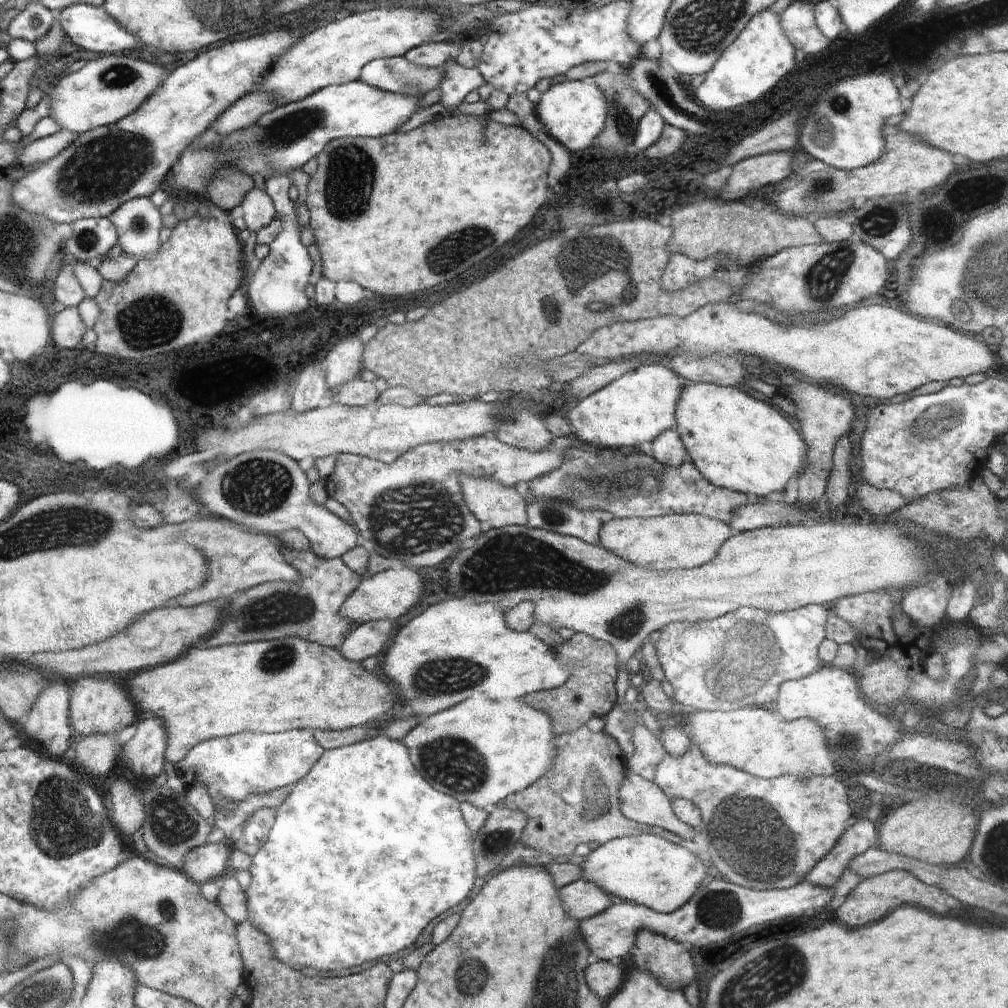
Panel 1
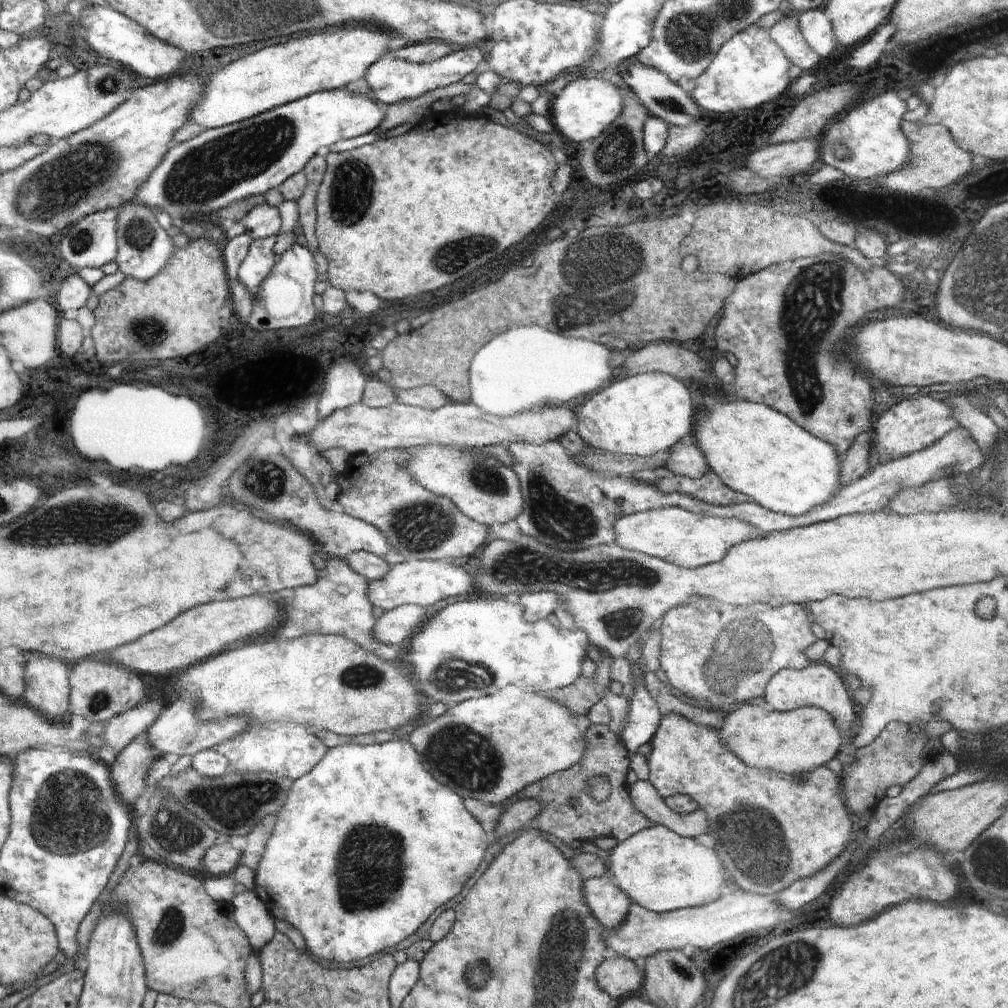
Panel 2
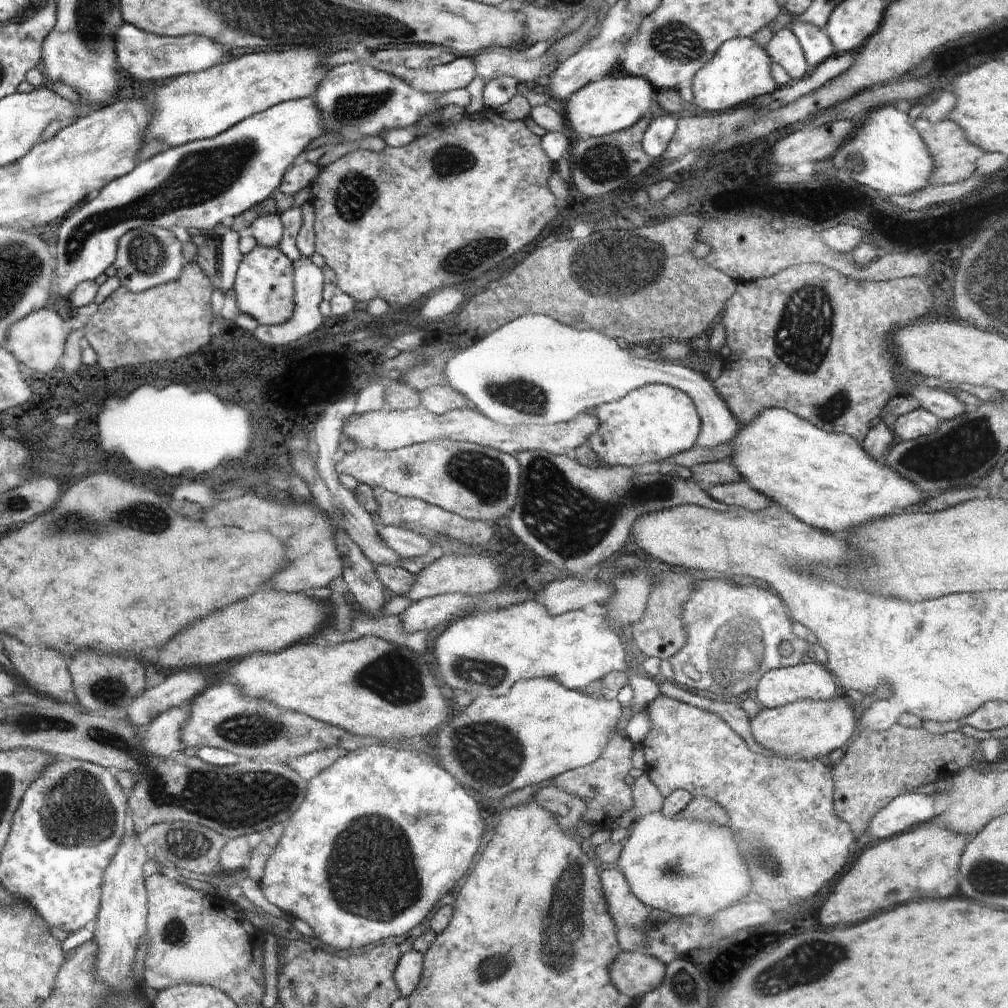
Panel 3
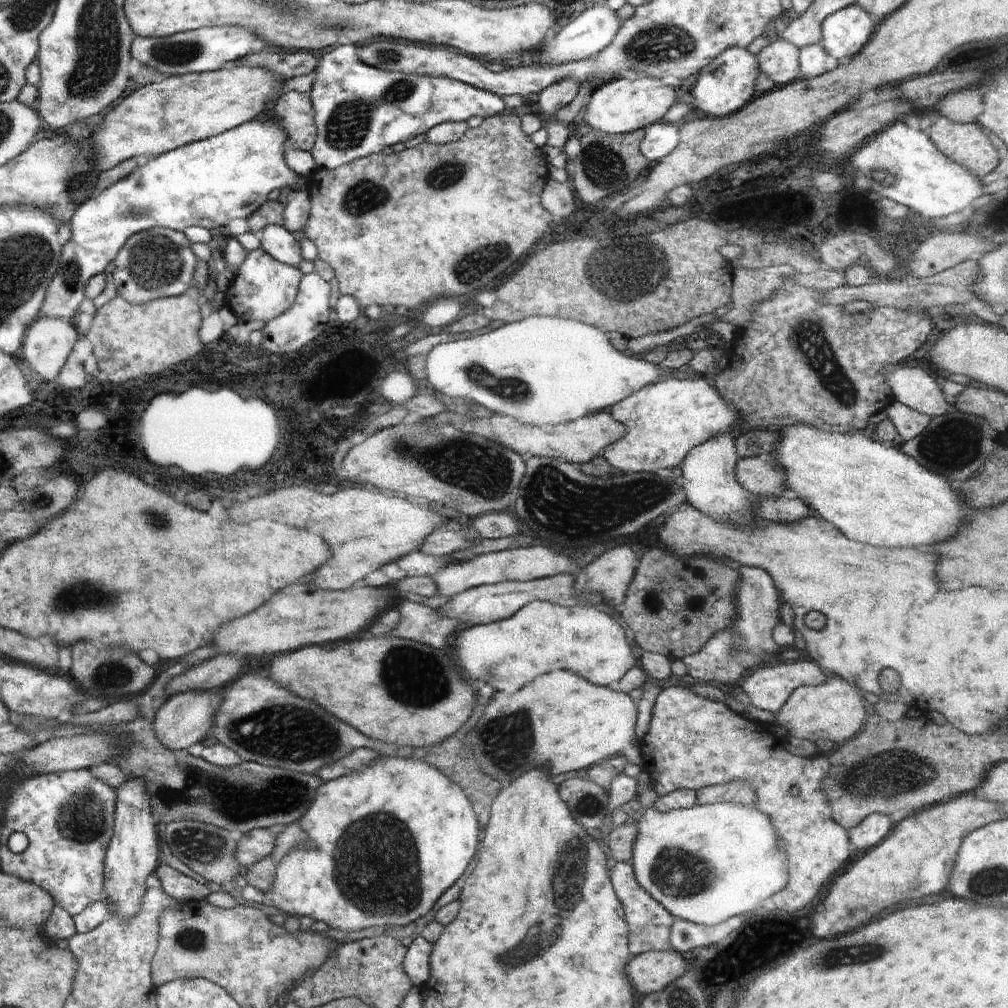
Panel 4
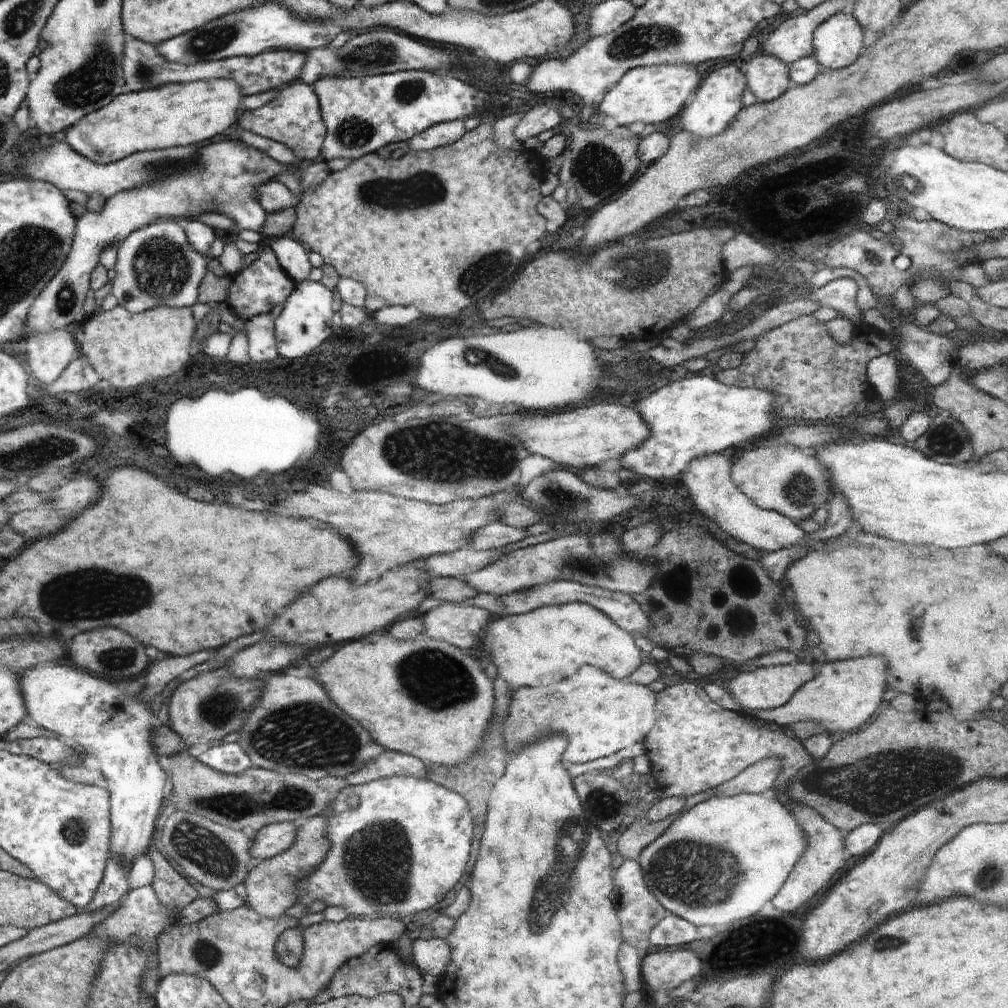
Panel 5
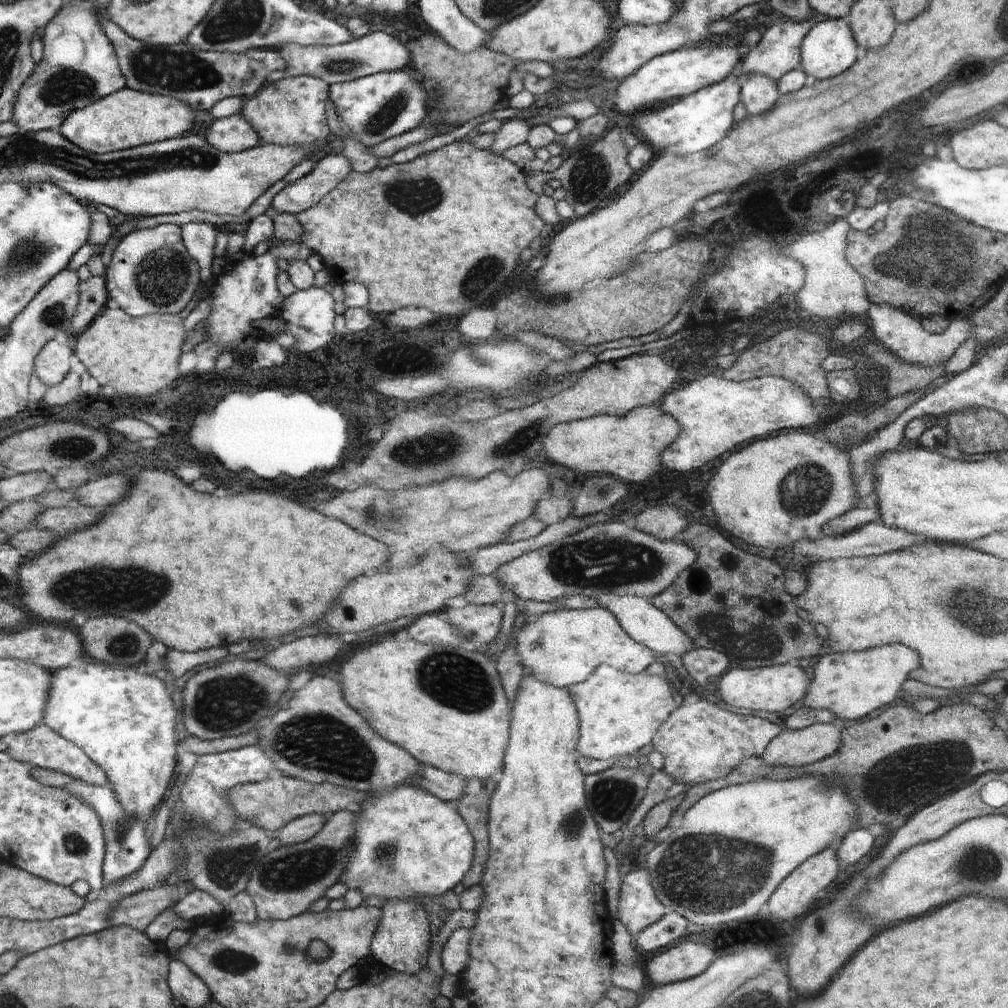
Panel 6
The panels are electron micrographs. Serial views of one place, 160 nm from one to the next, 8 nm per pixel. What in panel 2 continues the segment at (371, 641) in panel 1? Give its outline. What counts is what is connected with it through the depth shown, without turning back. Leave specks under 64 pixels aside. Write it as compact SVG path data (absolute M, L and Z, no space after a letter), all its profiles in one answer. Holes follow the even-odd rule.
M401 605L384 611L377 618L373 639L385 645L405 646L417 628L425 622L424 608L418 605Z

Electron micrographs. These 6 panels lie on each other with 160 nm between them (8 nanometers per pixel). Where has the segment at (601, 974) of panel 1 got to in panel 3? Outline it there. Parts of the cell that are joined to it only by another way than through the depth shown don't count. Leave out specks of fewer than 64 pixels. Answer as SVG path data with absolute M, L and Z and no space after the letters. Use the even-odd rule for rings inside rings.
M620 950L612 964L610 978L622 997L628 1000L654 990L663 981L664 973L665 964L644 950Z

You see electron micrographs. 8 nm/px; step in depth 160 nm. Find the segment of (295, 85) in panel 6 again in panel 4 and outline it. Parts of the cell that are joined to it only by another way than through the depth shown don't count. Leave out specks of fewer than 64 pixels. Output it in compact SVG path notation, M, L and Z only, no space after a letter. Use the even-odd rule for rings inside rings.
M288 91L277 98L274 108L265 116L274 119L298 149L309 151L317 142L314 114L312 98L308 93Z

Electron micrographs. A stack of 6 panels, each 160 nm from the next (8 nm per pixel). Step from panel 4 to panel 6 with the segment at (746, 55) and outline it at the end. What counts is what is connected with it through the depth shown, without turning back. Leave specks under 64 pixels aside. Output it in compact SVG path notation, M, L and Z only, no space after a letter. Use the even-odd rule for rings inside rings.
M730 73L724 80L701 88L683 99L662 103L639 111L630 120L622 124L635 126L639 137L648 142L654 151L674 151L679 155L688 155L709 150L726 136L734 122L734 106L741 101L739 78Z

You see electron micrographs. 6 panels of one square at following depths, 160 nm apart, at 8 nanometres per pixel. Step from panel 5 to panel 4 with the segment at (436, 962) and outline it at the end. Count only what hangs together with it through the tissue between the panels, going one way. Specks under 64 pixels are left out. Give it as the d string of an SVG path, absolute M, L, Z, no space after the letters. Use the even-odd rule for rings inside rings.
M422 936L414 938L409 946L405 972L414 987L420 988L428 982L432 972L432 952L433 943Z

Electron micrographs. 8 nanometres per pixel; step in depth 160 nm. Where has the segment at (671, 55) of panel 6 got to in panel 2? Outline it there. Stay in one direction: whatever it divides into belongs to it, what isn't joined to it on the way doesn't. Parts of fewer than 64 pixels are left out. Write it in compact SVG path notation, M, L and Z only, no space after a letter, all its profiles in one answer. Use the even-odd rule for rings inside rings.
M584 73L576 80L570 81L562 90L562 94L552 98L551 113L554 126L558 126L560 134L572 142L582 144L594 140L618 118L623 107L622 97L625 91L618 79L607 81Z

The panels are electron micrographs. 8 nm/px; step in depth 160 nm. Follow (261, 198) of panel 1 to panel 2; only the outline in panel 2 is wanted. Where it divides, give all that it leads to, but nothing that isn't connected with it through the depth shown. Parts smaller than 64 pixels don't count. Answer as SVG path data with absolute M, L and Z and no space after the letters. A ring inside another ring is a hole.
M264 202L257 204L240 222L253 241L276 235L281 225L281 214L276 207Z

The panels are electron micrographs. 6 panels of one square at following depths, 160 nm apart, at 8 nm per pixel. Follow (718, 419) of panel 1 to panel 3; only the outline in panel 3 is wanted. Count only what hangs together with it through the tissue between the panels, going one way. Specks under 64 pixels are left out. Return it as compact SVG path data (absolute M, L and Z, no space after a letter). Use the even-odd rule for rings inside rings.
M763 408L751 423L739 424L737 435L729 444L733 448L730 462L737 468L740 479L747 480L750 486L798 520L827 533L845 533L850 527L869 523L870 519L884 519L906 506L917 509L928 495L893 469L873 461L855 438L826 432L783 408Z

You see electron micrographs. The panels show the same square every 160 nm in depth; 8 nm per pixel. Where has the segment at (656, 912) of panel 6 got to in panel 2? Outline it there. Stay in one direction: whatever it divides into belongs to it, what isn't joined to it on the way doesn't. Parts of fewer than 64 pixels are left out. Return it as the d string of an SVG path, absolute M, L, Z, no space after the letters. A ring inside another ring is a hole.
M608 876L584 880L585 903L604 929L620 927L625 922L630 897Z

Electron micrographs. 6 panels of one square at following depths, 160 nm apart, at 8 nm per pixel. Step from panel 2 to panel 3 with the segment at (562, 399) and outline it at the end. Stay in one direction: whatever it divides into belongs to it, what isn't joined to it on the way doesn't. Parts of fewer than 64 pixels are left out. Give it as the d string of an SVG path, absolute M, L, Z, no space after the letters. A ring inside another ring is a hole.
M536 313L524 314L514 320L514 324L506 324L506 328L498 328L498 332L484 336L472 348L458 351L446 363L445 373L448 386L463 394L473 408L500 425L565 423L582 413L592 412L594 407L601 406L602 403L618 401L628 391L643 384L662 383L685 392L696 405L701 426L695 442L698 448L728 445L735 439L739 429L736 418L716 392L710 379L675 362L634 358L630 356L628 349L618 347L616 341L598 332L578 332L548 316L538 316Z

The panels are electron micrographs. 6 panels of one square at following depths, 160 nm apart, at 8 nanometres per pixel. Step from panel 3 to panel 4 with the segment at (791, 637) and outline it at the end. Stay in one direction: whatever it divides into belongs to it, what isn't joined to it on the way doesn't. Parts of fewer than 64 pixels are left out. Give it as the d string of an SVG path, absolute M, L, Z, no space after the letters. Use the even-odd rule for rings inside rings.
M741 565L737 571L740 574L733 594L733 623L712 635L700 650L680 659L686 666L688 676L692 678L718 682L722 686L734 686L736 682L740 684L744 677L748 676L748 670L778 662L781 646L772 638L772 630L780 622L778 617L783 601L779 590L762 567Z

